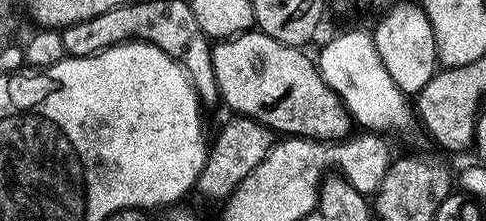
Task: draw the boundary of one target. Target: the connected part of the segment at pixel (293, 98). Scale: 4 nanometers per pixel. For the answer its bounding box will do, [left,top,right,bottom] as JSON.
[211,29,353,143]

